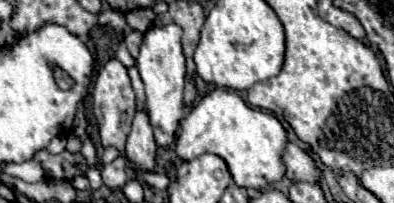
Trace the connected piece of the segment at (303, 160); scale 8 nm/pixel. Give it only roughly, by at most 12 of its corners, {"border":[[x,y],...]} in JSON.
{"border":[[292,142],[284,150],[286,176],[314,184],[312,156]]}

